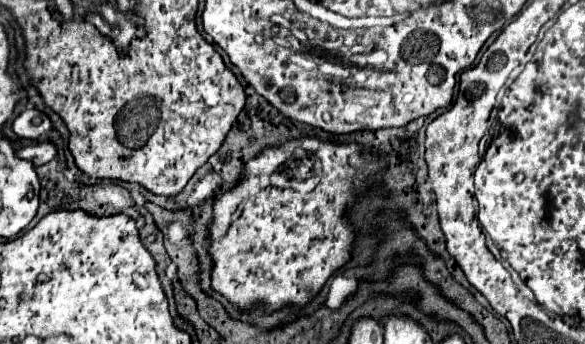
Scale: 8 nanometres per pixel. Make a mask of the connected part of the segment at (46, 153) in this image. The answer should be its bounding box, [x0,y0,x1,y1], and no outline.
[20,140,56,166]

